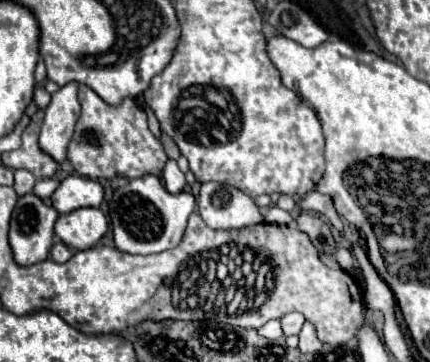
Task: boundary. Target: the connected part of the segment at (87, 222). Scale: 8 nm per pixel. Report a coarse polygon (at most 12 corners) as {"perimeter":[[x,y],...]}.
{"perimeter":[[101,209],[59,215],[55,233],[73,249],[91,249],[107,233]]}

